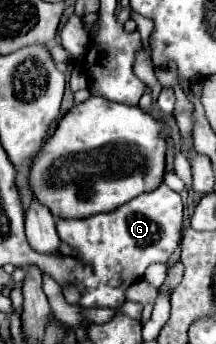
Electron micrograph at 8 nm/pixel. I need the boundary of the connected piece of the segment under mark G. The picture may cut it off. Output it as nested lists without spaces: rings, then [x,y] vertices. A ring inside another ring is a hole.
[[[162,182],[156,190],[144,192],[112,212],[102,212],[84,220],[58,220],[56,228],[60,240],[76,248],[78,260],[90,264],[94,270],[92,282],[80,288],[80,306],[120,308],[126,300],[126,288],[144,274],[146,266],[154,262],[170,262],[180,242],[182,216],[184,206],[180,194]]]

